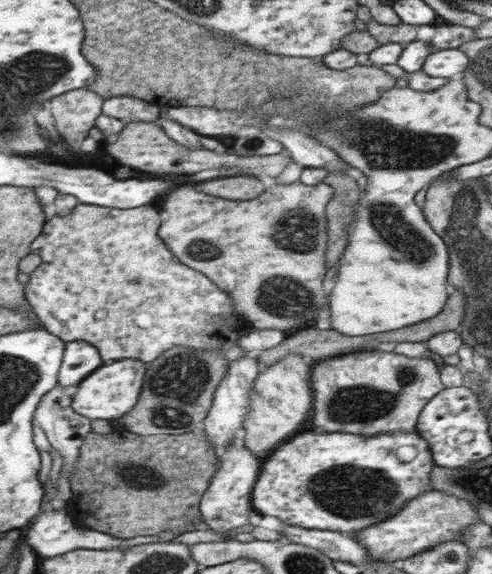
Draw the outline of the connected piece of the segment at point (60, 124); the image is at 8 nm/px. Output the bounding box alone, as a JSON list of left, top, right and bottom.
[51,90,104,153]

